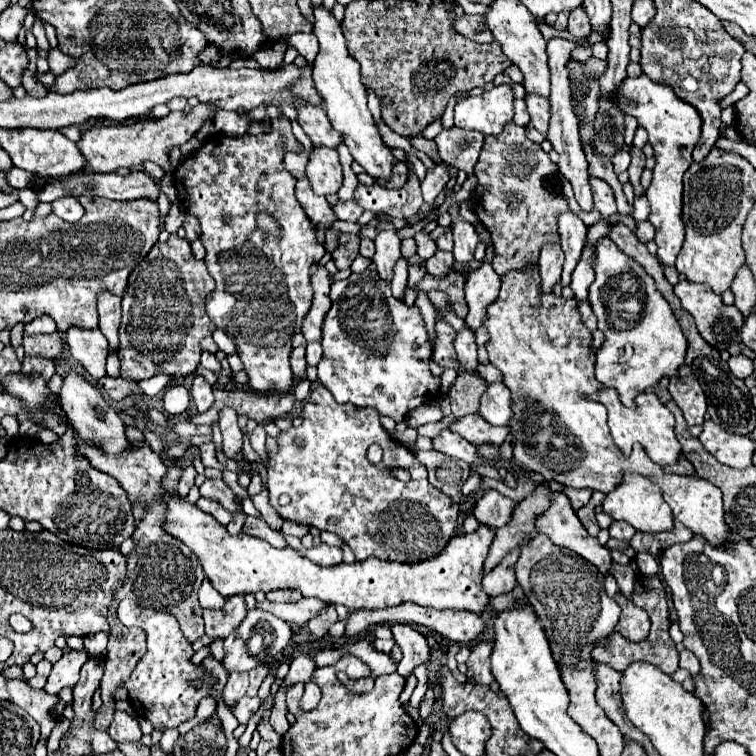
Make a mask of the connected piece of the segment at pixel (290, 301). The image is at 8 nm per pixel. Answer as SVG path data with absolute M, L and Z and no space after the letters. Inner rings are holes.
M281 115L271 119L271 133L243 137L213 135L175 171L175 187L181 203L185 205L187 213L195 215L201 223L199 239L207 249L205 263L217 285L211 297L207 297L207 315L235 343L235 351L243 361L243 371L249 377L249 387L263 393L289 393L293 389L295 377L289 365L289 355L293 349L291 341L293 335L301 331L307 309L311 309L309 267L325 255L325 249L317 243L309 217L295 197L295 177L283 167L285 151L301 149L303 145L291 131L291 121ZM259 211L269 211L281 223L281 237L271 237L257 229L255 215Z

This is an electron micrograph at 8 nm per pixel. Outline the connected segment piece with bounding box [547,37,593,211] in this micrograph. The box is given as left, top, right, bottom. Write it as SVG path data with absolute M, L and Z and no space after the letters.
M551 37L547 41L547 55L549 55L549 67L551 67L551 123L549 123L549 143L553 145L553 149L559 153L559 173L571 183L575 199L579 203L579 207L583 211L591 211L593 209L593 197L591 197L591 187L589 187L589 173L587 173L587 159L583 153L583 145L581 145L581 137L579 137L579 119L573 113L573 105L571 105L571 91L569 91L569 79L567 79L567 61L571 57L571 51L577 47L579 43L569 41L569 39L561 39L561 37Z

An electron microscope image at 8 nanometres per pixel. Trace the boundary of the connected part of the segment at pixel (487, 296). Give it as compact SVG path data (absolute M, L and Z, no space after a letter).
M481 263L477 271L471 271L465 283L465 299L469 303L469 313L467 313L467 325L475 331L487 313L487 305L499 297L499 285L501 277L491 269L489 263Z

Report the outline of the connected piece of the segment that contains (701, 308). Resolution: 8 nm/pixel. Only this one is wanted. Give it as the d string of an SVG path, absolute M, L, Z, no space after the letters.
M681 281L679 285L675 285L675 295L681 299L681 307L693 315L701 337L709 345L713 345L715 349L727 349L733 343L741 343L739 333L741 333L741 327L743 327L743 315L735 307L727 307L721 301L721 295L715 295L709 285L703 285L703 283L697 285L697 283Z

